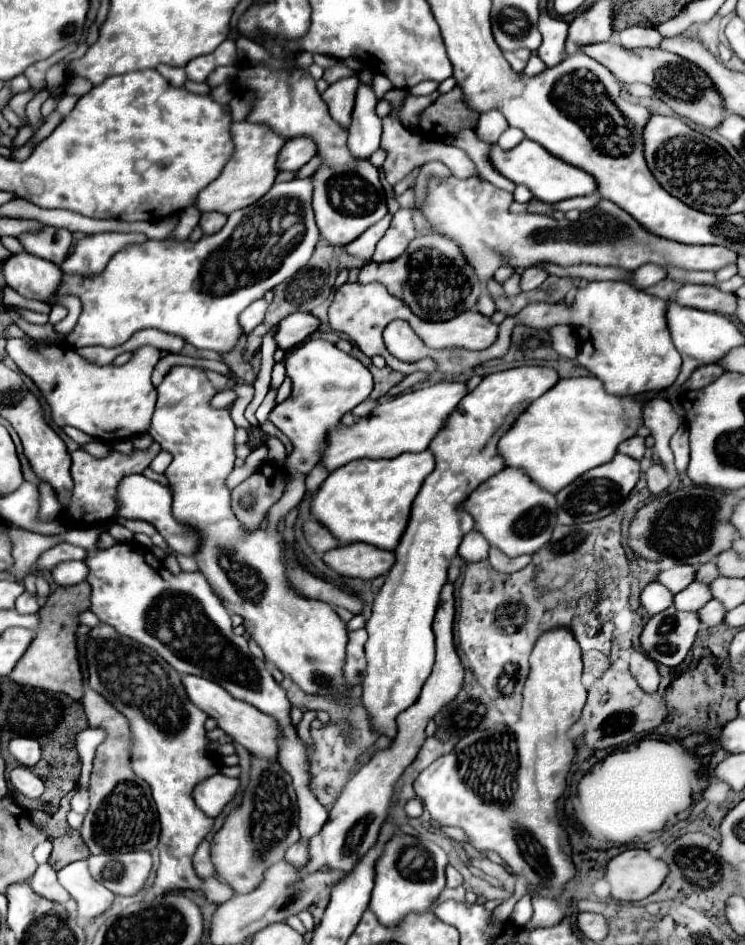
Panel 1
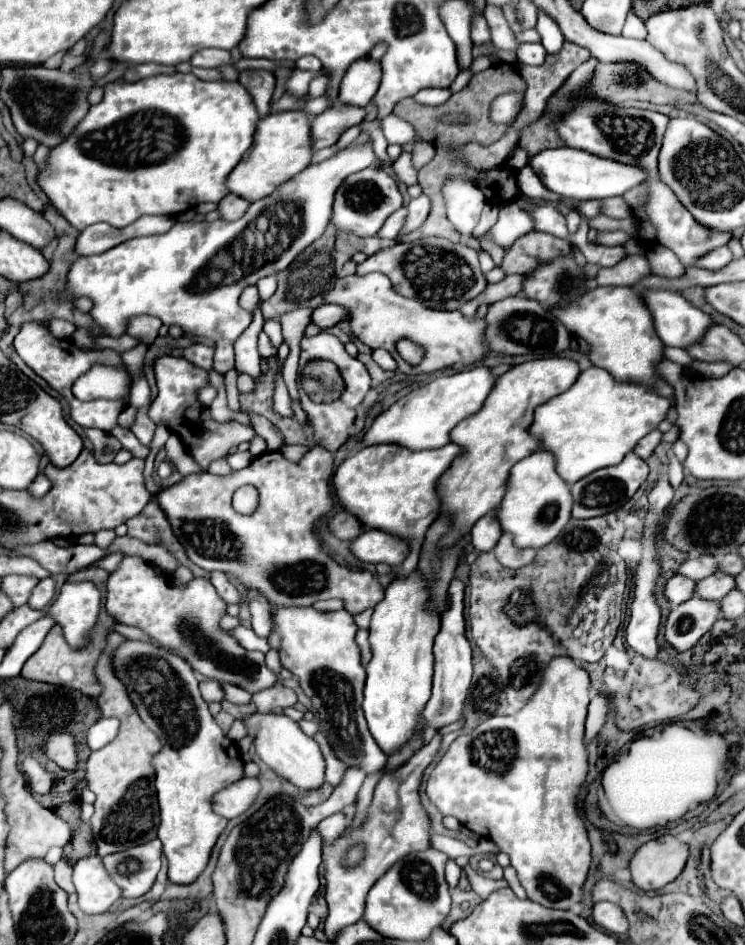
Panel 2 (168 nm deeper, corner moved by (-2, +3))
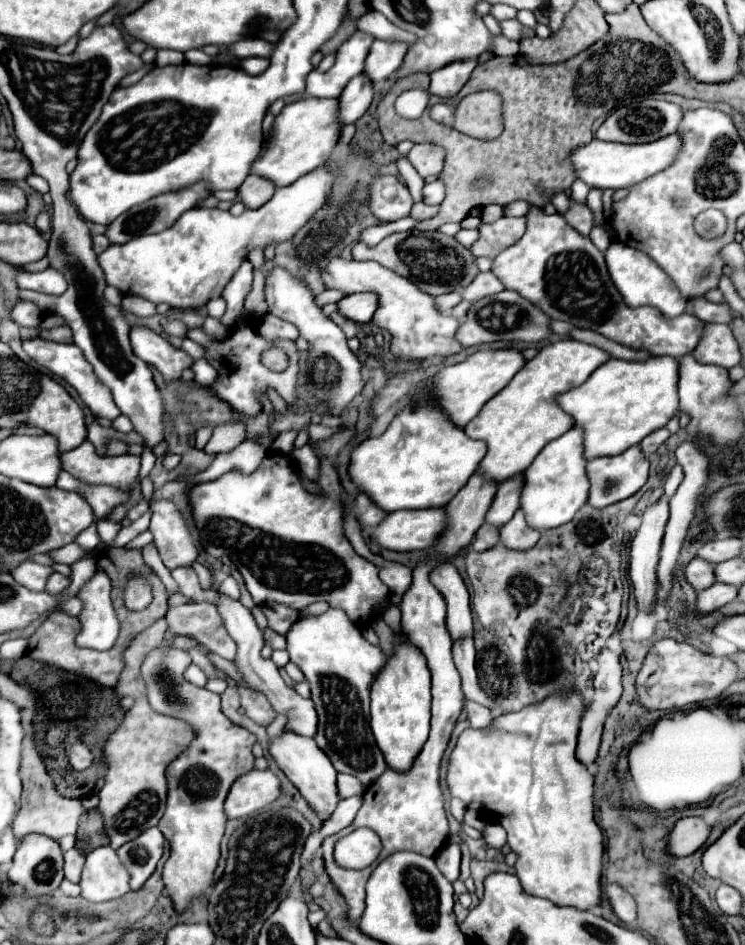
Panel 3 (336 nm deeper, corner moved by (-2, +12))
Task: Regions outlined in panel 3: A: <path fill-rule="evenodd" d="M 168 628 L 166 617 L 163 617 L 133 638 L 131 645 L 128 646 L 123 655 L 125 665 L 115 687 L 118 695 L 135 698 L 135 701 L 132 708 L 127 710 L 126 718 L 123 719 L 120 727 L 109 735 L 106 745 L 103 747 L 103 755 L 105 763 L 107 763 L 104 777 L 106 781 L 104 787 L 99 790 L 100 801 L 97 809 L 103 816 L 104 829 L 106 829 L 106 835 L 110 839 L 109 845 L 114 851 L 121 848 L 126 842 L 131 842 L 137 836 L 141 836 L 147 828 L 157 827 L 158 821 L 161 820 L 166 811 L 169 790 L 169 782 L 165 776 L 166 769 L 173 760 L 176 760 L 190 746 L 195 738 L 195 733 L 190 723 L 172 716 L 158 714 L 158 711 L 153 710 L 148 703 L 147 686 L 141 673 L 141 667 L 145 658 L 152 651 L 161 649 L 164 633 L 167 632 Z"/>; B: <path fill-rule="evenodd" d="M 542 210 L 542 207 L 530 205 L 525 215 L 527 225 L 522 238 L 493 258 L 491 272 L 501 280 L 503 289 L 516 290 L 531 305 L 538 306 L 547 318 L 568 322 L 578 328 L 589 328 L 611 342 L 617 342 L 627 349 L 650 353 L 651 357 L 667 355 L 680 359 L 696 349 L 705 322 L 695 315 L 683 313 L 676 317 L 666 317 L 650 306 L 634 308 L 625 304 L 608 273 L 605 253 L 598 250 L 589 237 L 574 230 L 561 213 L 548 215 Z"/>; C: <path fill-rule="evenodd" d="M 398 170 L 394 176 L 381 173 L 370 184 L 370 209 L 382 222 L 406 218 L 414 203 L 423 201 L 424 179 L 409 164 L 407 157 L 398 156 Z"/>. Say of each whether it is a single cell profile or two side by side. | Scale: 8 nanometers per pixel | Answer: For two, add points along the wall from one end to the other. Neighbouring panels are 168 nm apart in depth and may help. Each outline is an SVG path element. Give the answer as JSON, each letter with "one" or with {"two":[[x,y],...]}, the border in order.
{"A":"one","B":"one","C":{"two":[[397,173],[407,188],[415,202]]}}

